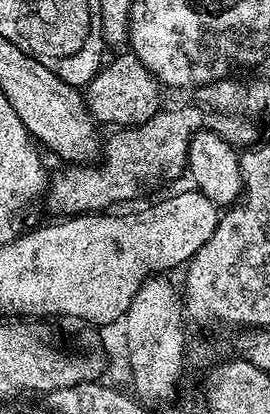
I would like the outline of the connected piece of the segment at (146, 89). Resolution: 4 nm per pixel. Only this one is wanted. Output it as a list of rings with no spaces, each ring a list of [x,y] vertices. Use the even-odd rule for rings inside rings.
[[[124,51],[113,62],[102,67],[84,90],[85,104],[93,120],[102,126],[136,127],[151,119],[162,108],[159,84],[153,73],[147,69],[135,54]]]

